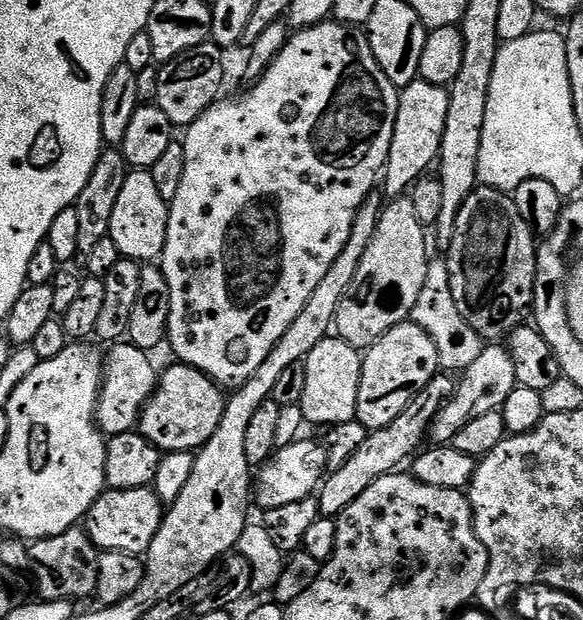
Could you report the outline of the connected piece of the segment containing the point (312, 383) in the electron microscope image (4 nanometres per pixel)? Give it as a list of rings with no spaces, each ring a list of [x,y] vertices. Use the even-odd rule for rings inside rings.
[[[339,336],[323,338],[304,359],[304,391],[300,397],[299,406],[304,413],[305,423],[316,426],[328,426],[335,428],[341,422],[350,422],[356,416],[356,401],[358,400],[358,388],[360,387],[360,368],[362,365],[362,354],[357,347],[345,342]]]

